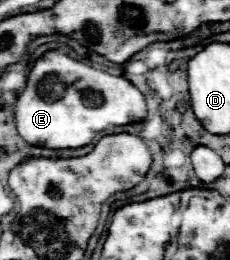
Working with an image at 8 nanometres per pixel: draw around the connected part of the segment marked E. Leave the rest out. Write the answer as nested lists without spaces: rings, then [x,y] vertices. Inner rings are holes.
[[[58,50],[36,60],[28,84],[16,102],[18,134],[32,146],[52,150],[82,148],[108,126],[124,126],[146,118],[146,100],[128,80],[78,62]]]

